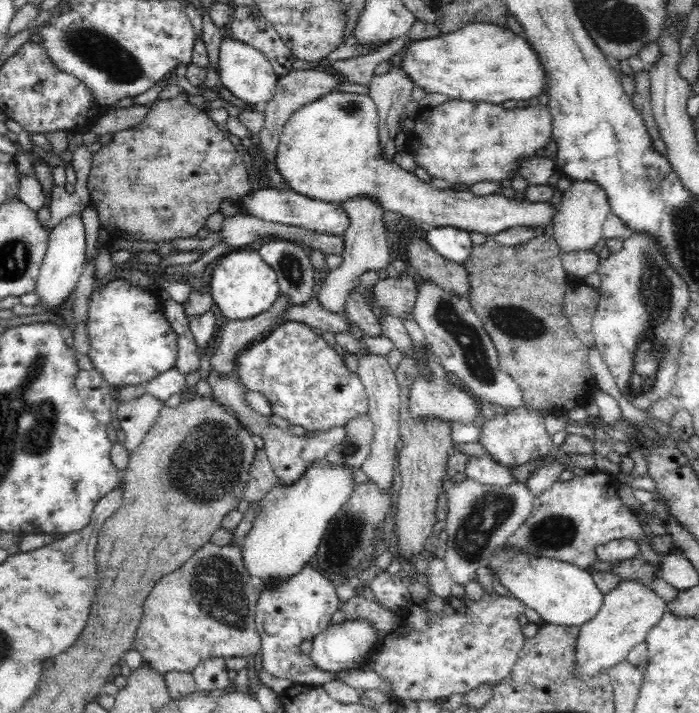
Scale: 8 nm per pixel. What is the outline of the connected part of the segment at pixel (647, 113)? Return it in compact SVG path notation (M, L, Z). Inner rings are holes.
M642 70L642 72L634 74L634 82L636 82L636 94L632 96L634 108L636 108L636 112L642 114L642 120L646 124L650 136L654 140L662 140L660 128L658 128L654 112L652 112L652 82L650 82L650 72Z

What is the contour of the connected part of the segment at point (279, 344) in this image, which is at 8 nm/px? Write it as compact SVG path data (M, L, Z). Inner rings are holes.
M300 322L282 324L264 342L242 354L238 358L238 372L248 392L260 392L270 402L274 414L308 432L324 434L332 428L344 428L352 420L368 416L370 410L368 392L360 376L348 374L330 346L310 326Z

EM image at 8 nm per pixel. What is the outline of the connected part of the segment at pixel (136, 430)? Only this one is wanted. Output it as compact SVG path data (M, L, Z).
M148 392L134 400L118 404L116 418L126 436L124 452L128 452L128 458L132 458L132 454L138 450L150 428L156 424L162 408L166 408L166 402L160 402L156 396Z

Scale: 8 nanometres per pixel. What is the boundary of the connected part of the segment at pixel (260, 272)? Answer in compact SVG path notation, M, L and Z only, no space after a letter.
M232 250L228 256L222 256L220 264L214 266L210 282L206 284L214 304L220 308L222 316L230 322L234 320L252 320L262 312L268 312L276 298L280 296L280 284L276 272L262 260L258 252L238 252Z

